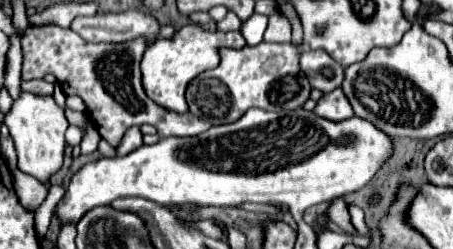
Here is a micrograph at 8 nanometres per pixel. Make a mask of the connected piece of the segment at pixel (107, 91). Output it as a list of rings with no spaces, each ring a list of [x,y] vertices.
[[[56,25],[26,27],[20,37],[24,65],[22,79],[42,79],[52,73],[66,95],[78,95],[86,101],[88,117],[92,119],[96,131],[114,149],[120,145],[126,129],[134,125],[150,123],[156,127],[160,137],[194,137],[208,131],[212,125],[190,115],[176,115],[164,107],[152,103],[142,87],[140,61],[148,45],[146,37],[138,37],[126,43],[88,43],[72,29],[62,29]]]

